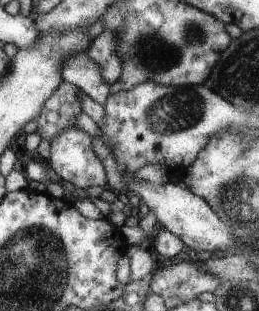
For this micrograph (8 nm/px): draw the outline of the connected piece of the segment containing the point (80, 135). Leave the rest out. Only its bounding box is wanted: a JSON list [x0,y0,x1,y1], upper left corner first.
[44,127,107,188]

